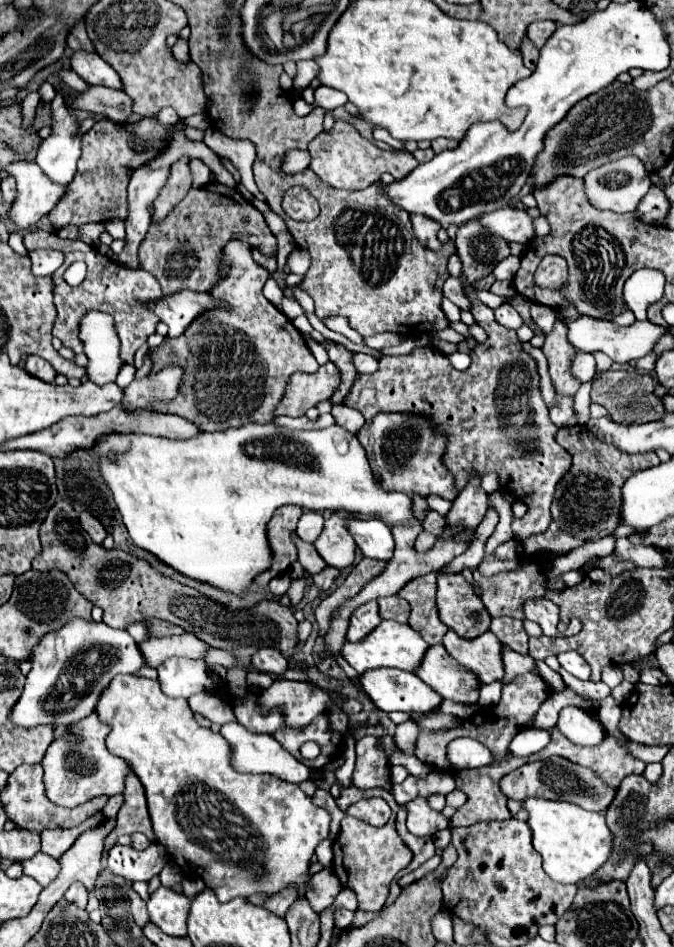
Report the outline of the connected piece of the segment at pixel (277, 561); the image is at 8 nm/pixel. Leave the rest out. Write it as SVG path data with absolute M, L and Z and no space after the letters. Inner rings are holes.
M281 506L273 512L273 518L267 524L267 540L273 552L273 562L265 572L261 572L253 580L255 584L267 586L271 578L275 578L277 574L283 574L297 560L297 548L293 546L289 534L295 530L301 514L303 514L303 508L297 508L297 506Z

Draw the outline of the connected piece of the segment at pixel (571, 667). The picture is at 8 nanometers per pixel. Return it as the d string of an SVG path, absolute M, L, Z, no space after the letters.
M563 652L563 654L557 656L557 660L559 660L559 664L567 672L571 672L573 676L577 676L579 680L589 680L591 670L589 670L589 664L585 662L585 658L581 654L577 654L577 652Z

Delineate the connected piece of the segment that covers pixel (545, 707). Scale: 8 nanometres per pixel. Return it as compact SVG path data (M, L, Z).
M567 688L565 692L561 692L561 694L551 694L551 696L541 704L541 708L537 710L531 726L533 726L533 728L543 728L543 730L553 728L555 722L557 722L559 710L561 710L563 706L567 706L569 702L577 704L577 700L579 700L579 696L575 696L569 688Z

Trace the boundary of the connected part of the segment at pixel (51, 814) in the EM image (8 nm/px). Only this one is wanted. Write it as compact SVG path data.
M25 764L25 766L19 766L17 770L13 770L9 774L9 780L7 780L7 788L1 792L1 802L5 806L5 812L7 816L17 824L17 826L23 826L27 830L33 830L33 832L43 832L47 828L73 828L73 826L79 826L81 822L85 822L87 818L91 818L93 814L101 812L103 806L107 804L107 796L97 796L97 798L91 798L89 802L69 810L67 814L63 816L57 816L55 810L57 806L49 802L49 798L45 796L45 786L43 786L43 770L41 770L41 764Z

